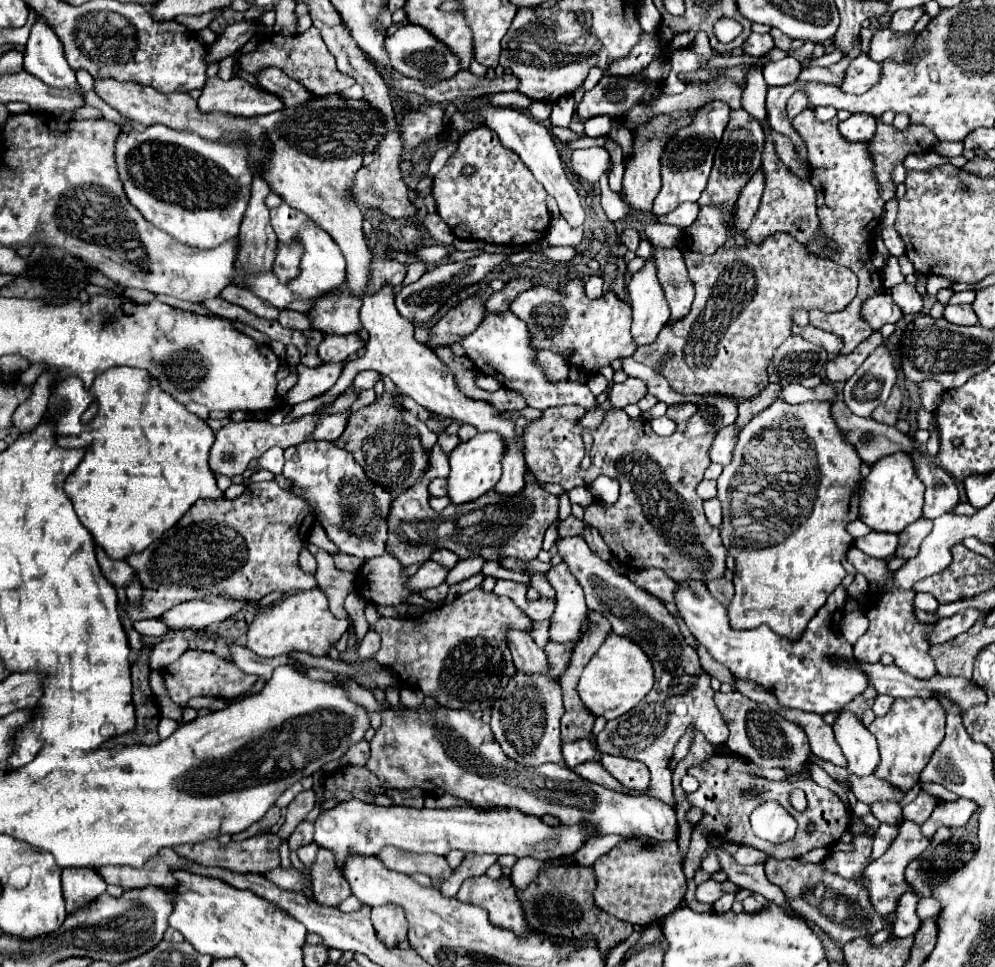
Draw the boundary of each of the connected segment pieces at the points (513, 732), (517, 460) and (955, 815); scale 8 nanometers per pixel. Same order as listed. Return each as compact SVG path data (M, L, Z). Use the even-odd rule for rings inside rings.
M548 640L544 652L548 656L550 670L546 674L516 670L516 674L504 688L502 696L492 706L490 728L494 732L494 738L502 746L502 750L508 756L512 756L512 760L516 760L518 764L526 764L526 766L540 766L546 762L564 764L560 756L560 716L564 714L564 708L562 708L562 688L558 678L566 672L576 644L578 640L572 644L560 644Z
M384 286L378 294L362 294L362 308L360 308L360 320L366 328L366 332L370 334L368 342L366 342L366 354L362 358L350 360L346 364L346 368L342 370L340 378L336 384L324 394L306 400L302 404L294 404L290 408L290 412L284 416L284 424L288 422L296 422L298 418L312 414L316 408L333 402L337 396L352 385L354 376L362 370L376 370L382 376L388 376L396 388L414 398L420 406L424 406L430 412L436 412L440 416L450 416L458 422L466 422L472 424L478 432L496 432L502 436L504 440L504 456L502 456L502 476L496 484L496 492L500 494L516 494L524 488L526 480L524 474L528 472L526 462L524 462L524 452L518 450L516 444L516 422L514 420L506 420L502 418L502 414L486 400L474 400L464 396L458 390L458 384L454 380L454 374L450 372L450 368L432 352L428 350L422 342L418 342L414 338L414 324L410 320L404 320L396 306L394 306L394 294L390 286Z
M958 798L954 802L944 802L940 806L934 808L934 812L930 814L930 818L920 826L924 836L934 836L934 832L940 828L940 824L948 826L948 828L960 828L966 826L970 816L978 810L978 804L974 800L968 798Z

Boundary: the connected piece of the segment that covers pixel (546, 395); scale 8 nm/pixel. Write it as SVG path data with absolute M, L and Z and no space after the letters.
M510 310L500 316L488 316L470 336L464 338L462 346L466 350L466 356L476 364L476 368L482 374L494 376L504 388L516 390L524 396L526 404L538 410L546 410L550 406L562 406L562 404L578 404L586 410L592 410L598 406L594 394L582 380L560 380L552 382L540 364L536 364L538 350L530 346L530 332L524 320L514 316Z

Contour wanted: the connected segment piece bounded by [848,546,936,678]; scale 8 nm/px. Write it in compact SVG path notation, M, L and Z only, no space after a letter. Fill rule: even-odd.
M858 548L848 550L848 562L866 576L870 584L880 586L880 594L872 598L870 610L866 610L866 616L870 620L868 632L854 644L854 656L858 660L866 662L878 662L882 654L890 654L896 662L896 666L914 678L932 678L936 674L936 668L932 664L932 658L928 656L928 644L924 640L926 632L932 630L932 624L920 624L912 612L912 602L914 602L914 592L904 592L892 586L892 572L888 572L884 560L876 560L870 556L864 556Z

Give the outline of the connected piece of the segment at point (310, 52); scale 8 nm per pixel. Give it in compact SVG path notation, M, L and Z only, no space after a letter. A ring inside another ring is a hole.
M308 28L304 34L294 34L294 36L282 36L282 34L272 34L268 38L264 38L256 50L242 54L240 56L240 68L256 74L266 66L276 66L282 72L286 72L290 78L294 78L296 82L300 82L310 94L328 94L328 92L344 92L346 88L350 88L354 84L354 78L342 74L336 68L336 60L332 56L332 52L326 48L318 28Z

